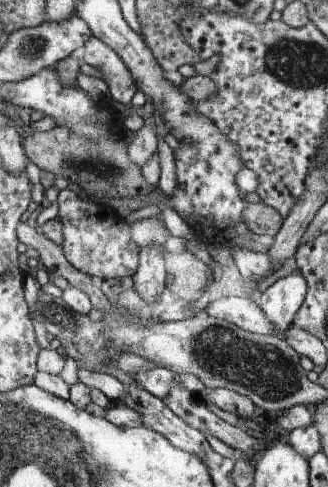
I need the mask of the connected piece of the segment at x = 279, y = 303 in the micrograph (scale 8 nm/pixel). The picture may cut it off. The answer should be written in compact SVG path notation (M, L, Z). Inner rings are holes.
M296 263L298 271L278 279L263 294L259 295L258 304L266 318L275 324L282 334L294 323L299 308L304 304L309 289L307 280Z

